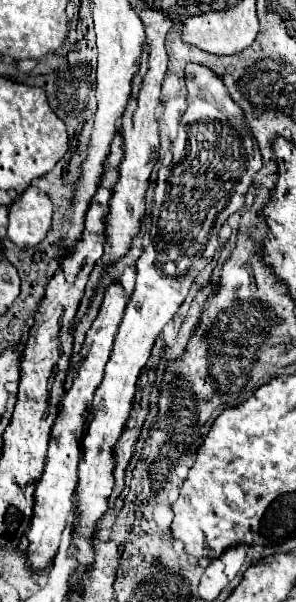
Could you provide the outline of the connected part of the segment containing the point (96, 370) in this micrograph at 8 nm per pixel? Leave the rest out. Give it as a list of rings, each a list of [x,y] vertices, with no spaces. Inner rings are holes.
[[[114,281],[112,285],[108,285],[108,289],[104,293],[104,301],[102,301],[100,311],[98,311],[98,317],[92,323],[90,331],[86,333],[86,339],[84,339],[84,345],[82,345],[82,351],[80,351],[82,353],[80,367],[78,367],[78,371],[74,371],[72,387],[62,397],[62,405],[60,405],[58,417],[56,417],[54,427],[52,427],[52,435],[50,435],[46,467],[44,467],[44,473],[42,473],[40,481],[36,483],[36,505],[34,505],[34,515],[32,515],[32,527],[30,527],[30,533],[28,533],[28,541],[30,541],[30,545],[28,545],[28,565],[34,571],[40,571],[40,569],[48,567],[52,563],[52,559],[56,557],[56,553],[58,553],[60,535],[66,527],[66,517],[72,511],[72,495],[74,495],[74,489],[76,489],[78,461],[80,461],[80,441],[84,439],[88,409],[92,405],[94,391],[102,381],[104,367],[108,363],[110,349],[114,345],[116,329],[122,321],[126,301],[128,301],[128,295],[126,295],[120,281]]]

